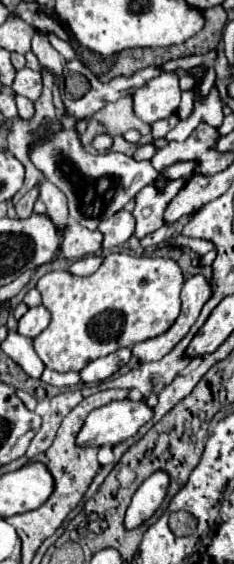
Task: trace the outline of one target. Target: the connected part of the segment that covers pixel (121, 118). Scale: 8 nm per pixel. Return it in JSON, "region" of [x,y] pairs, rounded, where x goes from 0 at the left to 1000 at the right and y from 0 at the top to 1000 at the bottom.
{"region":[[[521,172],[487,183],[462,183],[444,193],[402,200],[402,211],[453,225],[453,236],[470,243],[530,239],[547,229],[590,229],[607,239],[641,236],[641,222],[581,207],[564,193],[564,172]]]}

